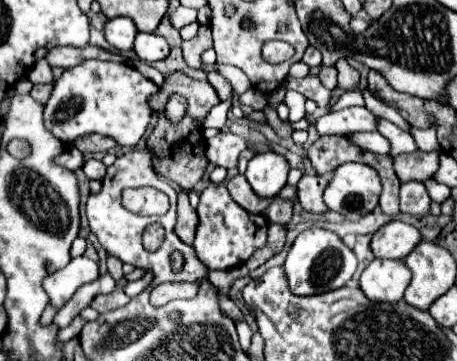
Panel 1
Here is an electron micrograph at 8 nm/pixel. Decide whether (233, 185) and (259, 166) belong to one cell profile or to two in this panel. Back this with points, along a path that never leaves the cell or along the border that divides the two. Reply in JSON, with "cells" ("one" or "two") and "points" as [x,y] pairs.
{"cells":"two","points":[[244,175],[256,195],[259,195],[261,198],[277,196]]}

